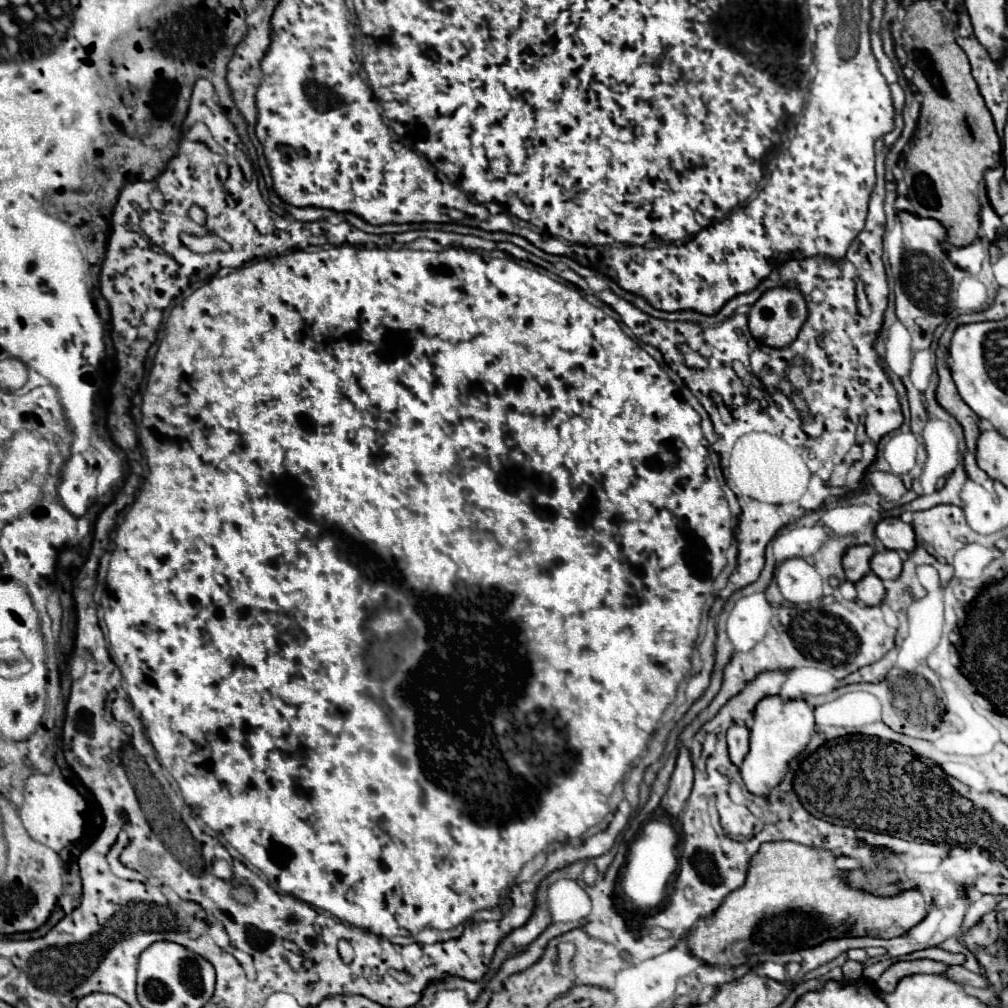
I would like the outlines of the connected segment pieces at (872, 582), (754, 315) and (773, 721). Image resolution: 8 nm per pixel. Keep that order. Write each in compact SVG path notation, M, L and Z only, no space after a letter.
M876 574L864 576L864 580L860 580L860 584L856 584L856 590L858 590L858 600L866 606L878 606L886 594L884 582Z
M780 286L766 290L760 296L760 300L750 306L748 312L748 326L752 336L756 336L756 340L760 340L762 344L776 348L788 346L798 336L804 320L806 320L806 300L796 286Z
M770 696L768 700L760 700L754 714L754 724L750 728L750 752L744 758L744 764L740 766L740 774L744 780L744 786L750 794L768 798L770 792L784 780L788 772L788 764L800 756L800 752L808 746L810 738L814 734L814 710L804 700L782 700L780 696Z

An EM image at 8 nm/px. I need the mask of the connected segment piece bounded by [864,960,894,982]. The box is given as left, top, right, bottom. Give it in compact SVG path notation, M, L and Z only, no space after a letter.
M882 960L882 962L876 962L876 964L866 966L866 968L864 968L864 978L876 982L876 980L884 974L884 970L886 970L890 964L894 964L894 960Z

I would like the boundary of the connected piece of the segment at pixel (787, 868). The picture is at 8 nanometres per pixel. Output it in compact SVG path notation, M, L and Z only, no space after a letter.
M798 842L762 844L744 888L732 892L712 920L700 920L698 928L686 938L688 948L694 956L712 966L740 966L746 964L750 954L786 954L818 946L830 938L898 938L920 924L930 912L930 906L920 890L902 890L896 896L874 896L862 888L852 888L844 876L846 872L836 866L836 854L832 850L804 846Z

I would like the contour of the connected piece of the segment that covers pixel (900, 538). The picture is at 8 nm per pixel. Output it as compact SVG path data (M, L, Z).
M884 518L876 526L878 540L888 550L904 550L914 552L916 550L916 534L912 524L902 522L900 518Z

